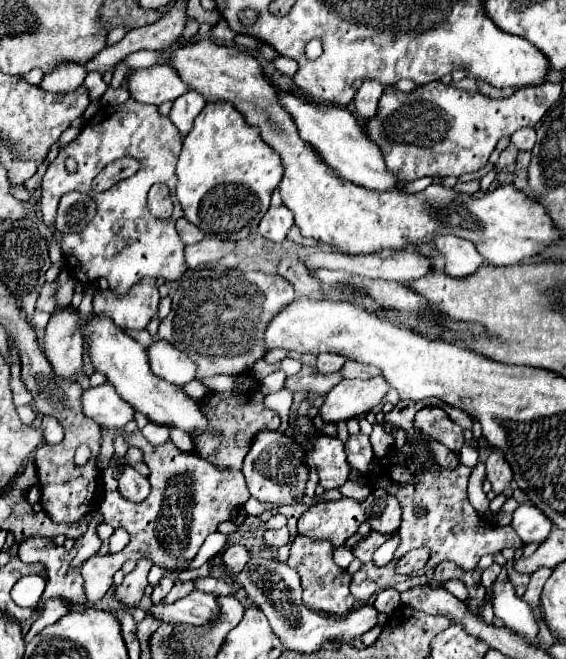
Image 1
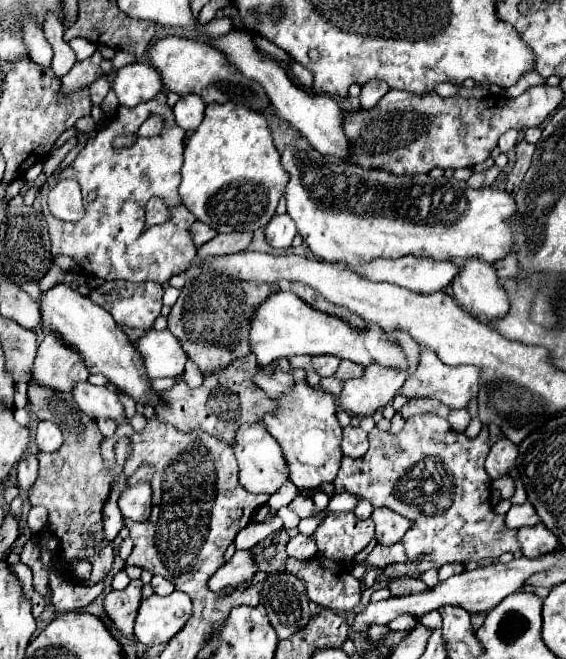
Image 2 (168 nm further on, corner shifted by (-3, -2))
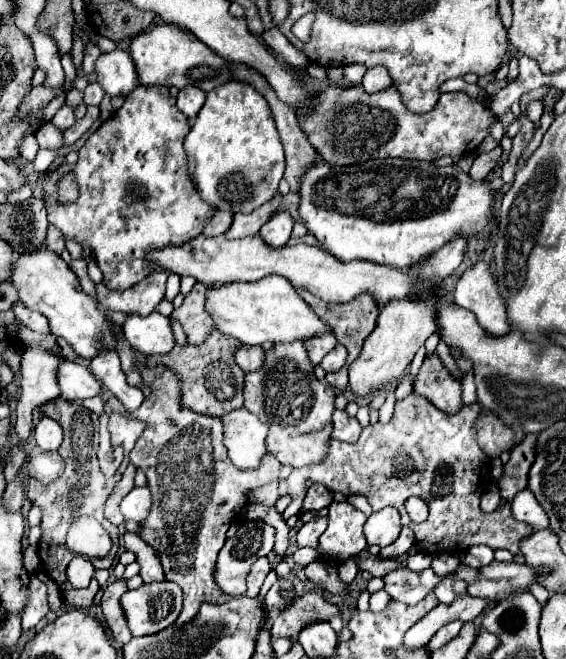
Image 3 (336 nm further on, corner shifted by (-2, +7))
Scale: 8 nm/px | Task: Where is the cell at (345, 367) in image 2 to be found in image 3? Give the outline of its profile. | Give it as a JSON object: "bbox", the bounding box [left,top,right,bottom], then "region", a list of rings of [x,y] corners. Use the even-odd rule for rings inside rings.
{"bbox":[320,344,346,372],"region":[[[336,344],[336,348],[332,352],[328,352],[324,356],[324,360],[320,362],[320,366],[326,370],[326,372],[336,372],[344,366],[344,360],[346,360],[346,348],[342,344]]]}

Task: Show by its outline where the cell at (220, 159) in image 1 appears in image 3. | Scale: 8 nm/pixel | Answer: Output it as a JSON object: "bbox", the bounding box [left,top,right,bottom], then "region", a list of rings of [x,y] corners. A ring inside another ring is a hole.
{"bbox":[178,80,284,212],"region":[[[228,80],[206,94],[188,86],[178,94],[178,108],[190,120],[198,116],[184,140],[184,150],[190,160],[190,176],[202,200],[218,210],[252,212],[276,194],[284,174],[284,150],[270,106],[256,88]]]}

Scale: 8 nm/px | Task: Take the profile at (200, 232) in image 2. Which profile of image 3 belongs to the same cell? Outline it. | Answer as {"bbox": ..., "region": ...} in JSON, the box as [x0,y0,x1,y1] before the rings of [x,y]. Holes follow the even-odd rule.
{"bbox":[204,210,234,236],"region":[[[218,210],[218,212],[214,214],[214,218],[206,224],[204,236],[220,236],[220,234],[226,234],[226,230],[228,230],[230,224],[232,224],[232,218],[234,218],[232,212]]]}

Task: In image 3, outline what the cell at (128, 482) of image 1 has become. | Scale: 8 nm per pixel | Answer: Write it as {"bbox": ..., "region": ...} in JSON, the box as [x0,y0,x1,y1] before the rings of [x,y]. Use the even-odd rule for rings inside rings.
{"bbox":[120,486,152,524],"region":[[[144,486],[128,492],[120,504],[120,510],[124,514],[124,520],[134,520],[142,524],[150,514],[150,506],[152,506],[152,496],[150,490]]]}

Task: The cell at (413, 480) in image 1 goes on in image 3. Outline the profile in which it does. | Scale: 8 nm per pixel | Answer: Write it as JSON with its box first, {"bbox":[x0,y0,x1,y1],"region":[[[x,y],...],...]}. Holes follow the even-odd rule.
{"bbox":[308,392,534,556],"region":[[[412,392],[406,398],[396,402],[394,416],[388,424],[370,424],[368,428],[362,430],[360,440],[356,444],[338,442],[332,438],[328,442],[328,456],[320,464],[308,468],[310,480],[326,486],[330,492],[342,492],[346,496],[362,494],[368,498],[374,512],[387,506],[398,508],[398,512],[402,514],[402,526],[410,526],[416,532],[416,548],[430,556],[456,552],[458,544],[462,548],[464,542],[466,542],[466,548],[472,544],[486,544],[492,550],[504,548],[504,550],[510,550],[512,554],[520,554],[520,542],[528,538],[534,532],[534,528],[530,524],[514,520],[508,502],[492,514],[484,514],[480,510],[480,496],[484,486],[490,480],[490,458],[476,444],[476,428],[472,428],[480,410],[482,410],[480,404],[474,402],[470,406],[464,404],[456,414],[444,414],[434,404],[430,404],[424,396]],[[410,496],[420,496],[428,504],[430,516],[426,522],[416,524],[408,518],[404,510],[404,502]]]}

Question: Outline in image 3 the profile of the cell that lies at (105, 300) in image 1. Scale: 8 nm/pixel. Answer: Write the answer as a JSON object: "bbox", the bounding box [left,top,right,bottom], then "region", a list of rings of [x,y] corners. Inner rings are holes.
{"bbox":[96,270,168,316],"region":[[[154,270],[144,280],[140,280],[138,284],[134,284],[132,288],[128,288],[124,292],[114,292],[100,282],[100,284],[96,284],[98,304],[104,310],[118,310],[124,314],[136,312],[140,316],[146,316],[164,298],[166,278],[168,278],[168,274],[164,270]]]}

